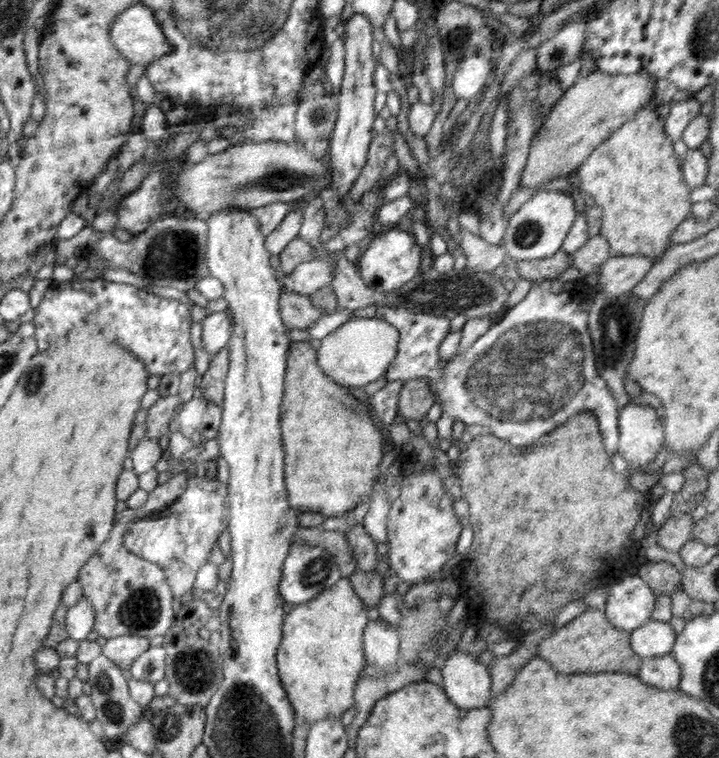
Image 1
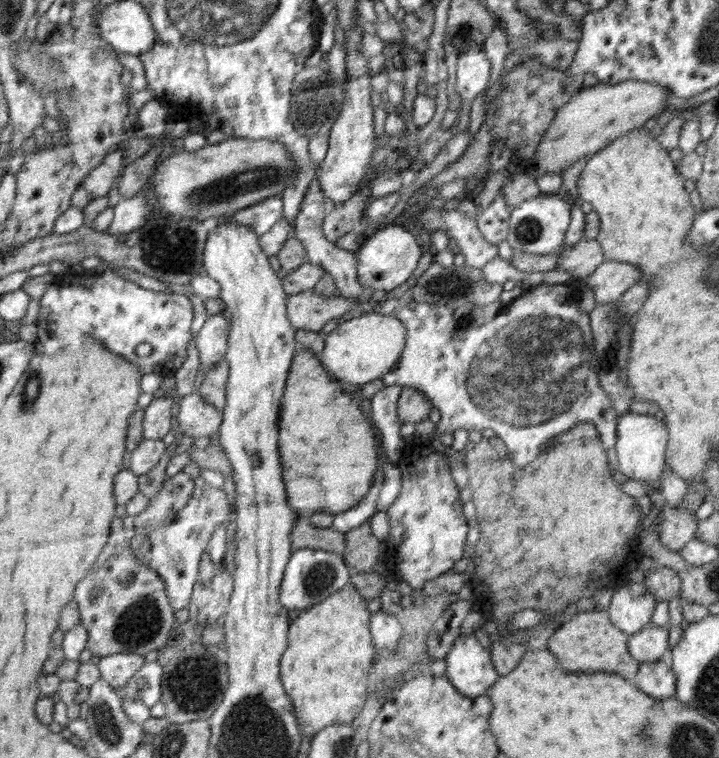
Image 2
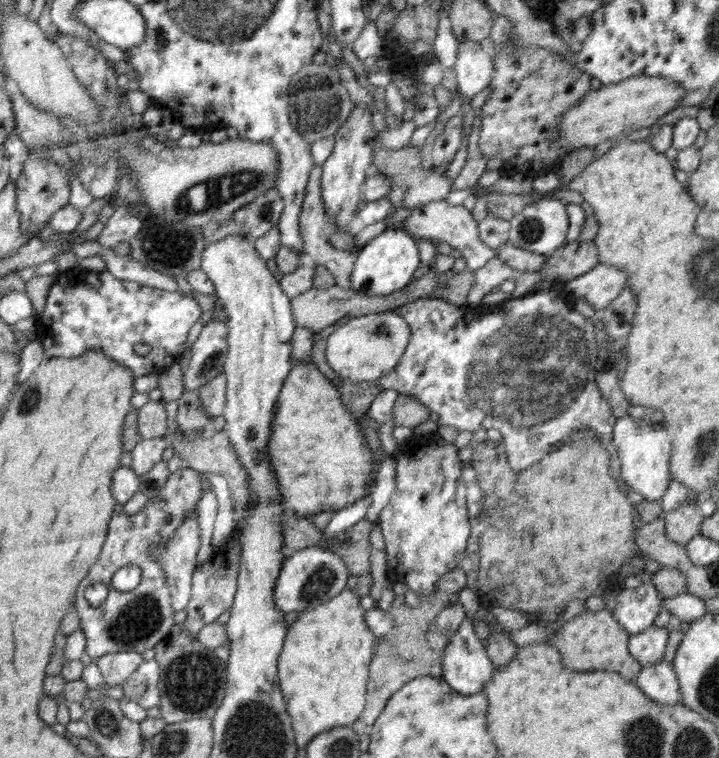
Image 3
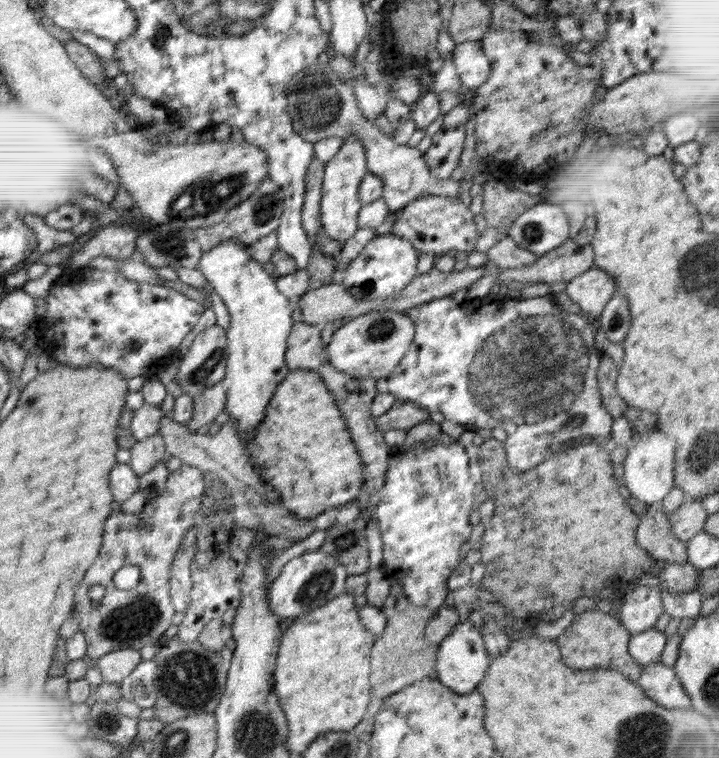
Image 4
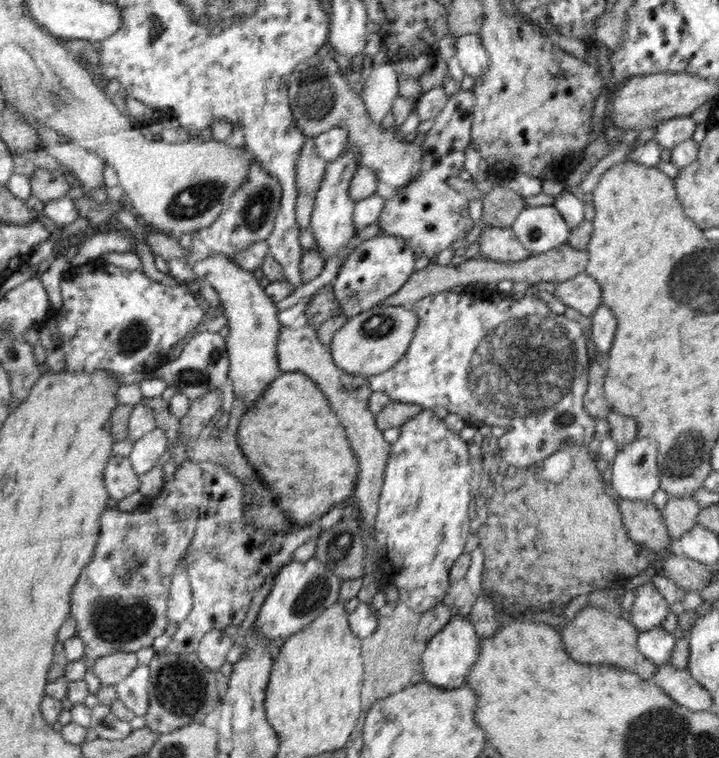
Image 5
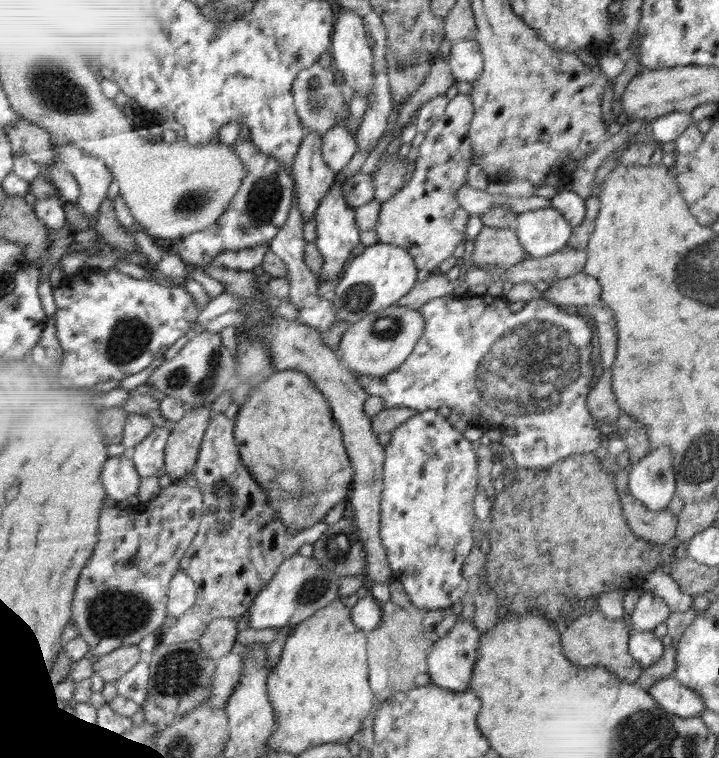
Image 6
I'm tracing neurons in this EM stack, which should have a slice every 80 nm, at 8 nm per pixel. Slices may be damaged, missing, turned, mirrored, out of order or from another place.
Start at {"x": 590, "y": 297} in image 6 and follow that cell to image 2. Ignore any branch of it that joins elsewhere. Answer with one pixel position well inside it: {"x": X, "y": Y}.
{"x": 611, "y": 279}

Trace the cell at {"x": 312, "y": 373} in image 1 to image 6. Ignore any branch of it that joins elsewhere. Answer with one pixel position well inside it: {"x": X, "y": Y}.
{"x": 286, "y": 422}

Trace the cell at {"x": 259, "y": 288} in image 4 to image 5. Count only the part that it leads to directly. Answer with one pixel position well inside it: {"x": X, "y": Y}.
{"x": 254, "y": 327}

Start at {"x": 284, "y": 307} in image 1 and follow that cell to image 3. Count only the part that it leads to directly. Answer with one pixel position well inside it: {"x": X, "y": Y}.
{"x": 319, "y": 308}

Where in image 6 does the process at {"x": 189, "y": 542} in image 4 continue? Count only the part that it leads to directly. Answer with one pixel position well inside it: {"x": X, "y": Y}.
{"x": 182, "y": 594}

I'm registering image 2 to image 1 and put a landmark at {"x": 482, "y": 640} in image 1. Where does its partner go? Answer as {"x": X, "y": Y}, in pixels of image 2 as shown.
{"x": 488, "y": 633}

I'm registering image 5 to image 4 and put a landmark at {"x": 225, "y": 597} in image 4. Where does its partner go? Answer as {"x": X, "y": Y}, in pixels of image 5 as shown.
{"x": 223, "y": 608}

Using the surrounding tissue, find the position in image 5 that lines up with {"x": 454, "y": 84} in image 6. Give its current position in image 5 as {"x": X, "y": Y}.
{"x": 457, "y": 76}

